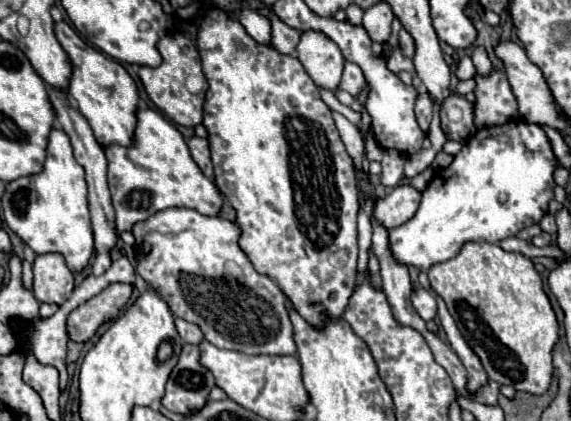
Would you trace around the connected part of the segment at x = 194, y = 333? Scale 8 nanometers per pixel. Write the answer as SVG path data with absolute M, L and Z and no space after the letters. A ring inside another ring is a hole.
M175 319L175 325L177 325L177 331L181 335L181 339L185 343L193 343L193 345L199 345L203 341L203 333L197 325L193 323L187 323L185 319Z

